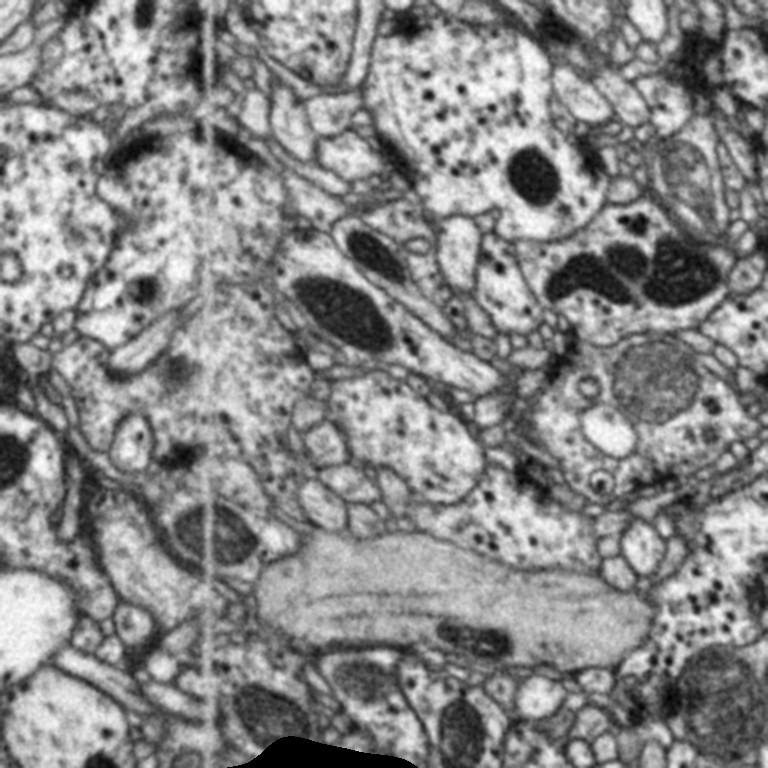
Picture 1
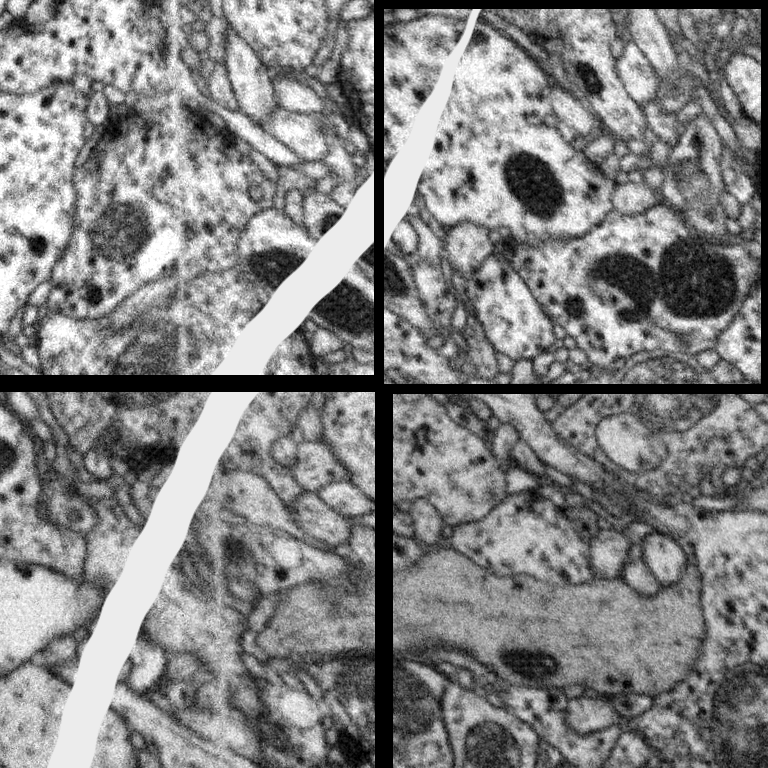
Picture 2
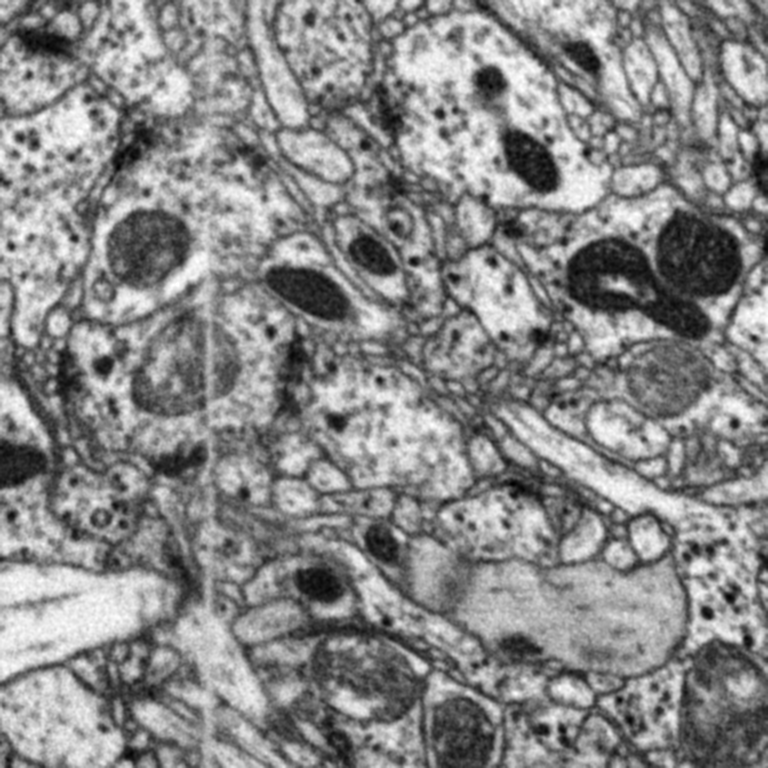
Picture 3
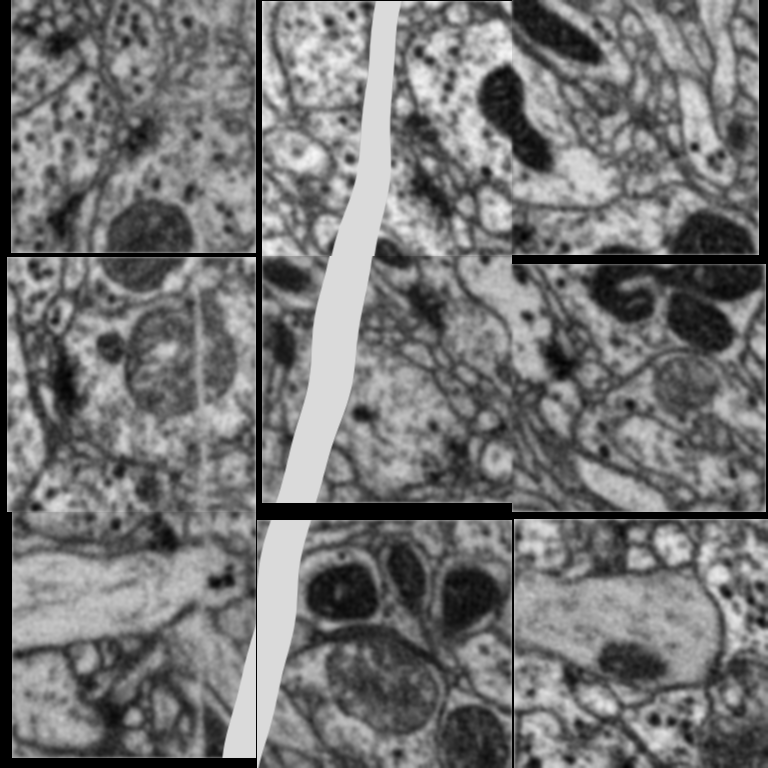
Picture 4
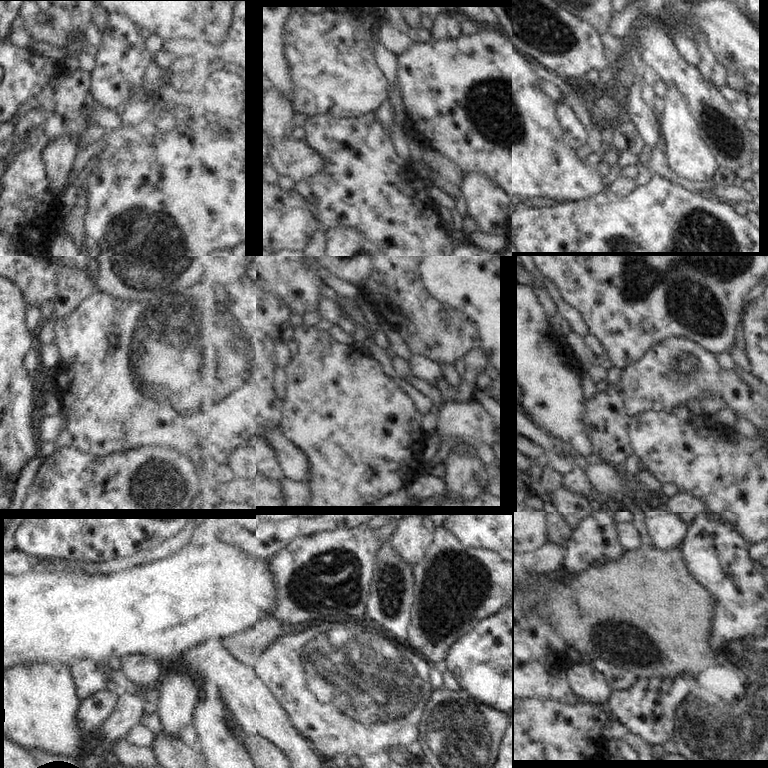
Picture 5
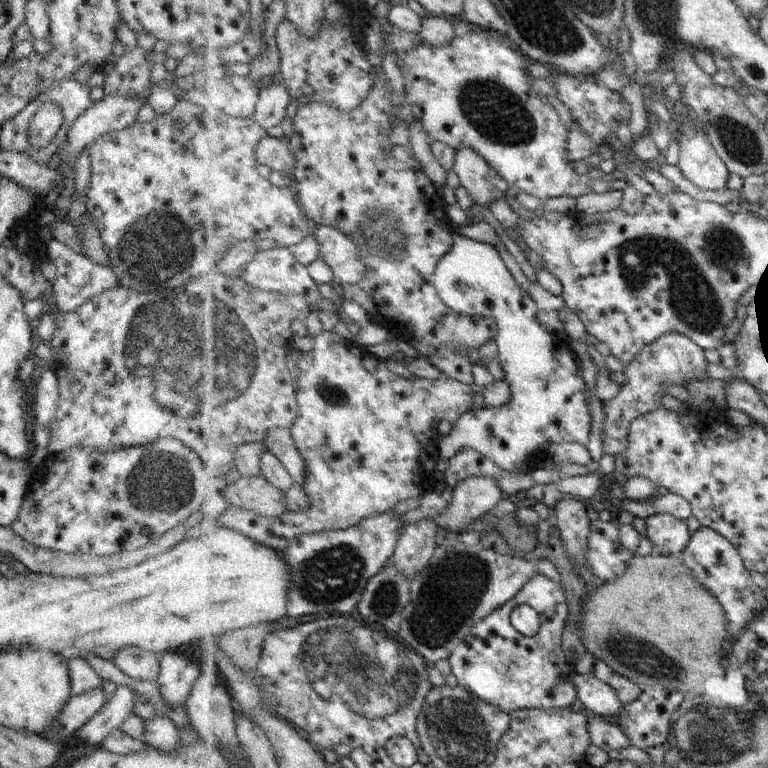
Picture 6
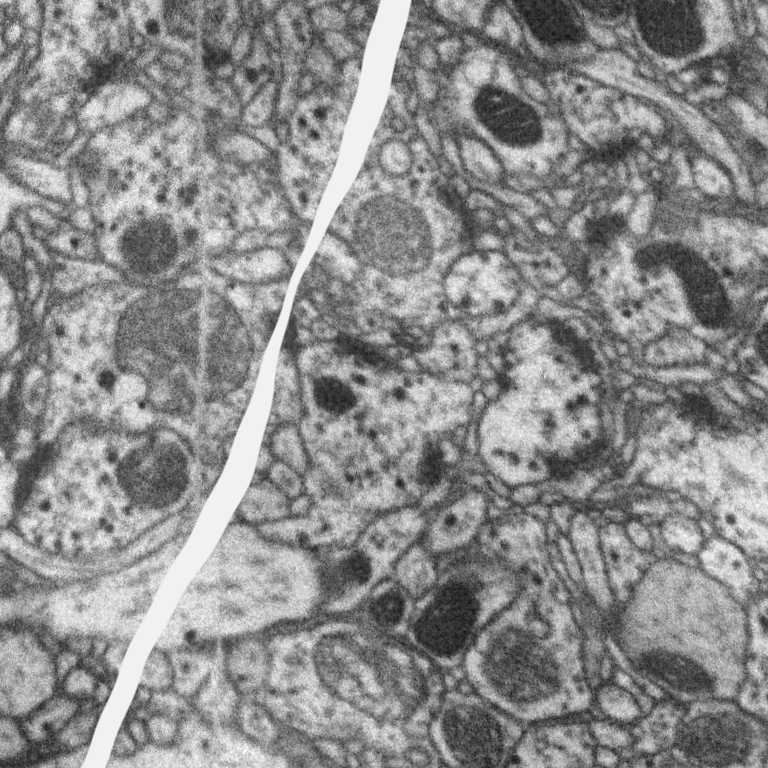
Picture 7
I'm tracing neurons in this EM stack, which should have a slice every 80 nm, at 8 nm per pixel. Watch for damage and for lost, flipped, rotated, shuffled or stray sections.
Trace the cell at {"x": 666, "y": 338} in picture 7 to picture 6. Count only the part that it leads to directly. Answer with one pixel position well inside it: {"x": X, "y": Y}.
{"x": 675, "y": 358}

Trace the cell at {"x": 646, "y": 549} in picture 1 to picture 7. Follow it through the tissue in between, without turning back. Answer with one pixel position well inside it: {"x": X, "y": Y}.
{"x": 685, "y": 536}

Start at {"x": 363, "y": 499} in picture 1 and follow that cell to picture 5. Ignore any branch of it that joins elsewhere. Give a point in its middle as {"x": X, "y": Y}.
{"x": 296, "y": 463}

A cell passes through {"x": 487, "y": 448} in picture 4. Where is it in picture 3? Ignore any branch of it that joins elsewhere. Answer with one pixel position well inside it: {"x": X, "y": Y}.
{"x": 488, "y": 460}

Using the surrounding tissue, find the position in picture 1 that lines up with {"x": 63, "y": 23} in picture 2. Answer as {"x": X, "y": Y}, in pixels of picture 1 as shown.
{"x": 86, "y": 39}

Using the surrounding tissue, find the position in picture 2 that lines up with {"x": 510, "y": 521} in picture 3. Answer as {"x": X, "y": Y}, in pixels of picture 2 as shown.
{"x": 532, "y": 538}

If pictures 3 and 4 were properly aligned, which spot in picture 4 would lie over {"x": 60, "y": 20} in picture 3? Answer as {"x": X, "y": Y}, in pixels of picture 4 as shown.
{"x": 64, "y": 15}

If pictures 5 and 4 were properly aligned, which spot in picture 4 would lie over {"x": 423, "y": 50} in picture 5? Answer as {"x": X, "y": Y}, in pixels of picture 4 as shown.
{"x": 434, "y": 46}

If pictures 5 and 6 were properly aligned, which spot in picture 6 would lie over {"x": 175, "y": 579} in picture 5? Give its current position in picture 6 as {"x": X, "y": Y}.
{"x": 172, "y": 573}

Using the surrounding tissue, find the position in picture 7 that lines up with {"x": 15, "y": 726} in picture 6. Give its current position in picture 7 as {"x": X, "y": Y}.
{"x": 6, "y": 722}

